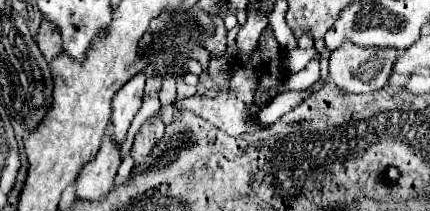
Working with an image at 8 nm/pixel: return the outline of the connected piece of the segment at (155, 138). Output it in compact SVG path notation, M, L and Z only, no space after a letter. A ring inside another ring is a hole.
M148 122L142 124L140 132L138 132L136 138L134 138L134 146L132 146L132 152L130 152L130 156L132 156L132 160L134 160L136 166L146 162L148 152L156 148L156 144L158 144L160 138L162 138L162 134L164 134L164 124L162 124L162 122L158 122L156 126L152 126L152 124L148 124Z

